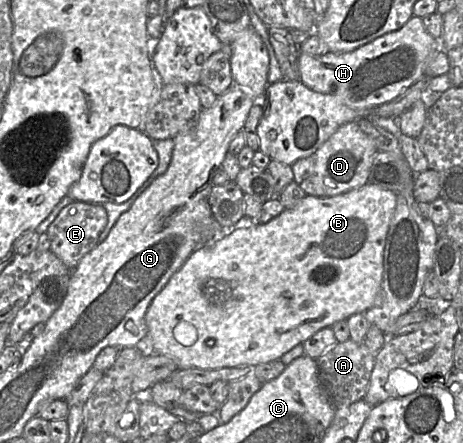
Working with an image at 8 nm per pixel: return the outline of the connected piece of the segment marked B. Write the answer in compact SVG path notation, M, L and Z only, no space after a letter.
M366 183L331 197L306 194L294 207L285 208L282 213L267 223L255 223L251 227L227 230L223 238L195 250L150 303L145 321L148 327L147 336L151 339L154 353L171 358L179 370L256 366L280 359L285 353L296 345L302 344L324 327L331 327L337 321L347 320L355 313L365 313L374 306L381 289L384 247L395 207L396 193L375 184Z

